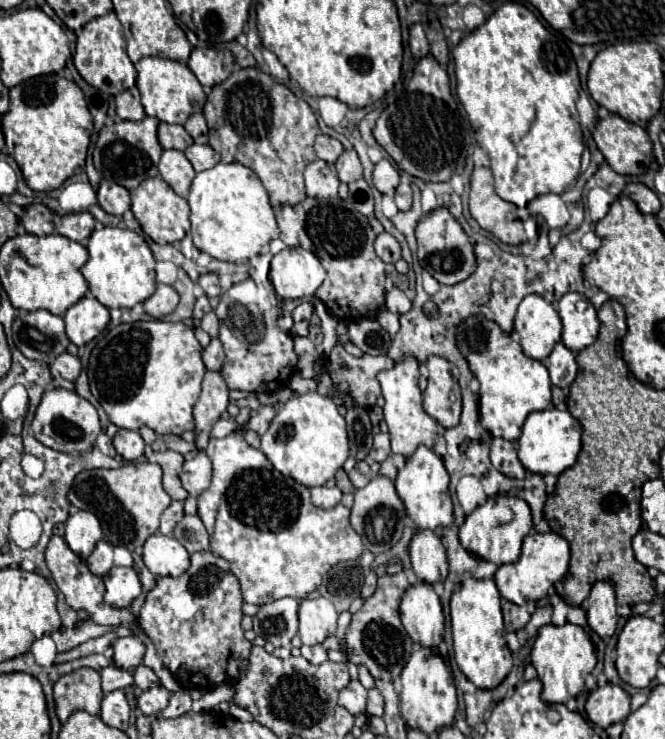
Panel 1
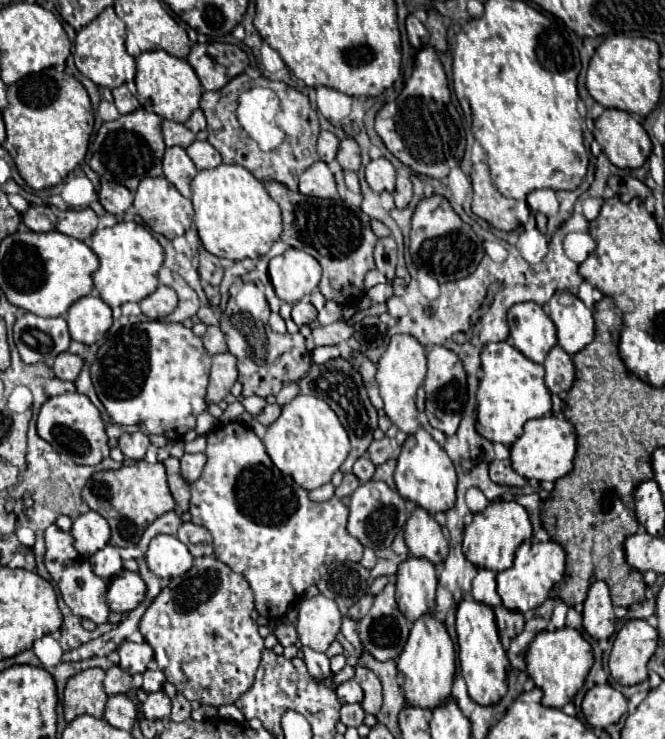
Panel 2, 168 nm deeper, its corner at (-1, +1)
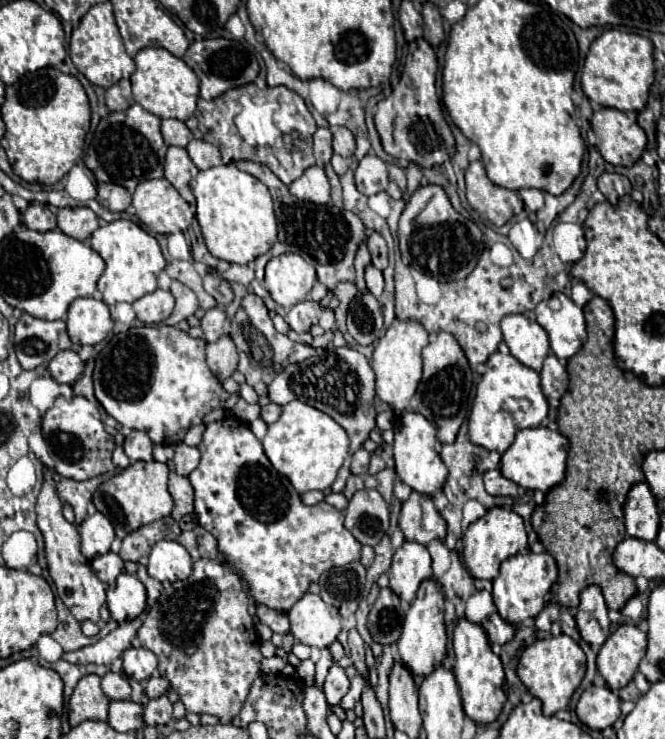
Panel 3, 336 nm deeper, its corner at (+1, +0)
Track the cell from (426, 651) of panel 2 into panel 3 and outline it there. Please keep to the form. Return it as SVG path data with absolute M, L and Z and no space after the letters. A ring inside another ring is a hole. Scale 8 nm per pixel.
M424 581L416 593L414 603L410 605L406 619L404 619L404 627L402 627L402 635L398 641L398 651L400 651L400 659L406 665L406 669L422 679L430 673L436 671L436 667L440 667L440 663L446 657L446 627L444 627L444 597L440 595L436 583Z

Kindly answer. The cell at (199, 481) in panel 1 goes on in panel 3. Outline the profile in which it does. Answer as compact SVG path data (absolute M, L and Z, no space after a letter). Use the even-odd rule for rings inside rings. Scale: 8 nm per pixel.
M176 443L174 445L174 465L176 465L176 473L188 477L190 471L194 471L194 467L198 467L200 463L200 451L196 447L188 447L184 443Z

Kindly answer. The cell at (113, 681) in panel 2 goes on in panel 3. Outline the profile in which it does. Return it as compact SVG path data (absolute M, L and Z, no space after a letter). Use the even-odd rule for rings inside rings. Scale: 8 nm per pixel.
M106 673L102 677L102 691L108 699L130 699L130 683L120 673Z

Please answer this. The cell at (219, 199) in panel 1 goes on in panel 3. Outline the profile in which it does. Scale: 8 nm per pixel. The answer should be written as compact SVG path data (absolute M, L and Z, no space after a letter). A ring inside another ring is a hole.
M234 163L200 171L190 181L190 187L196 197L196 219L208 251L218 259L238 265L246 265L256 259L253 282L263 284L267 262L275 254L286 252L286 245L276 242L276 215L268 187L246 171L240 171Z

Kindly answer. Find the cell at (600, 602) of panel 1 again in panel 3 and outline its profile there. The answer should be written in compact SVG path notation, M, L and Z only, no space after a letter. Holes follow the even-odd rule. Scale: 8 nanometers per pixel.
M590 585L580 595L576 625L582 639L590 645L602 645L610 635L610 619L604 595L598 585Z

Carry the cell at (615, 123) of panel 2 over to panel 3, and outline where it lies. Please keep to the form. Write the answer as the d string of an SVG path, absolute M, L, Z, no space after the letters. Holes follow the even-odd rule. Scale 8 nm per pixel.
M604 107L592 115L590 123L598 139L596 147L608 163L632 167L642 157L646 133L626 113Z

